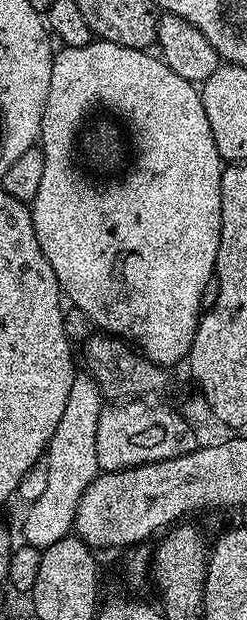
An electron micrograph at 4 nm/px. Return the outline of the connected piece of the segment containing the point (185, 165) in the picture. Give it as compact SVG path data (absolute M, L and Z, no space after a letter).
M94 39L83 47L62 48L54 56L51 67L51 91L47 91L47 107L43 111L39 147L43 151L43 179L39 182L39 195L31 202L33 226L39 239L39 247L55 271L62 294L71 300L72 308L83 311L98 330L120 337L132 343L144 356L162 367L170 367L176 361L184 362L195 337L197 323L203 312L201 296L203 283L215 276L217 252L221 238L221 170L223 162L211 135L211 123L207 123L207 111L203 111L201 94L192 81L183 79L167 67L160 56L143 49L123 47Z

